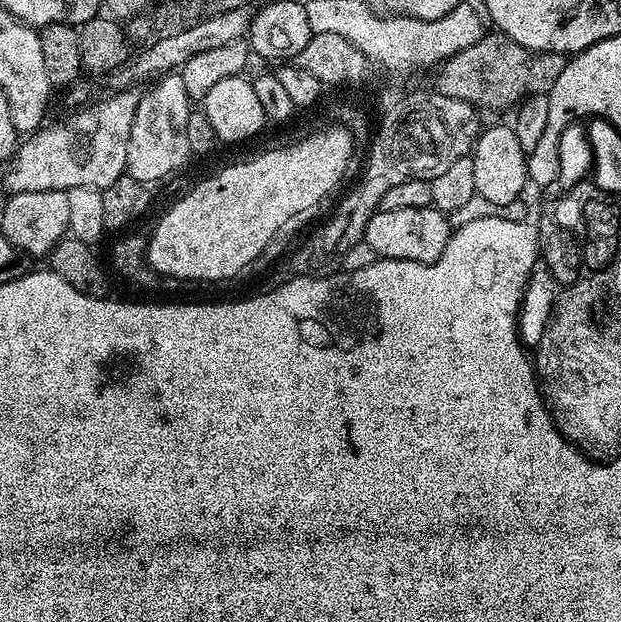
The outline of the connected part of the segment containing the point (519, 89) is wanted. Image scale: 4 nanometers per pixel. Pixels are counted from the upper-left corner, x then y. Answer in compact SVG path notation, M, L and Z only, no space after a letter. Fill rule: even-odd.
M487 31L472 46L449 56L433 69L433 91L463 100L481 109L510 108L522 103L528 94L552 90L556 78L564 74L567 57L560 52L533 52L520 42L512 42L502 32Z

